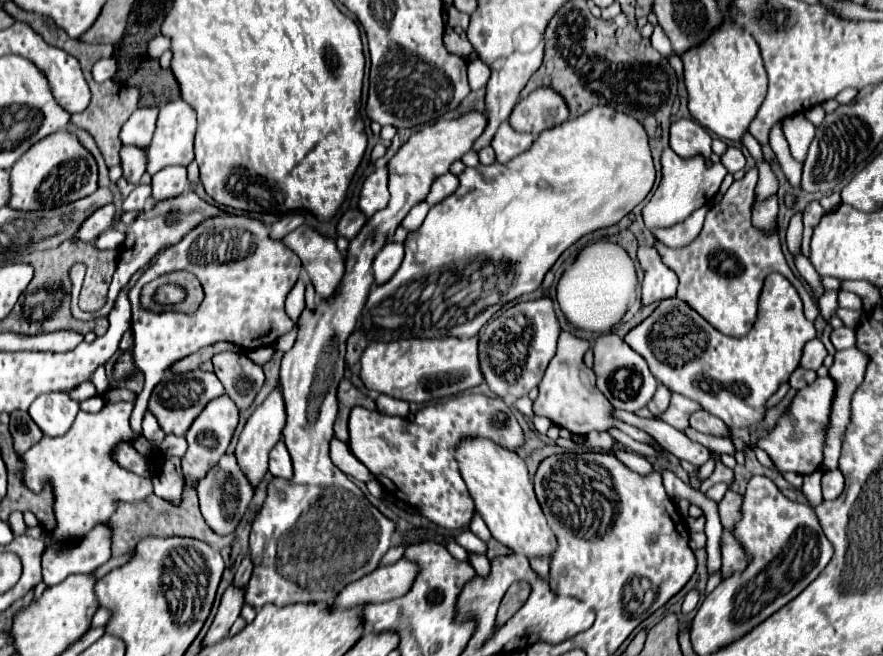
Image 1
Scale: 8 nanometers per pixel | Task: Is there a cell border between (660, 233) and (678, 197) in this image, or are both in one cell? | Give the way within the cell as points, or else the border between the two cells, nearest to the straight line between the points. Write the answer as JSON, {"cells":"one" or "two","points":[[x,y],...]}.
{"cells":"two","points":[[652,231],[657,228],[671,228],[671,226],[679,225],[690,217],[695,210],[706,205],[709,206]]}

